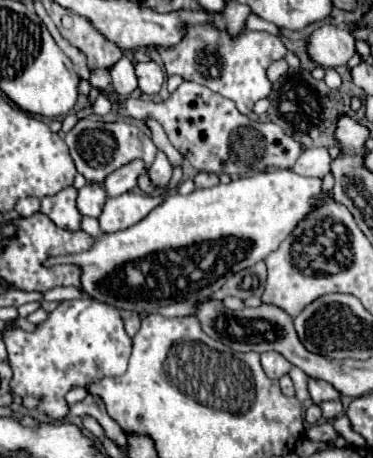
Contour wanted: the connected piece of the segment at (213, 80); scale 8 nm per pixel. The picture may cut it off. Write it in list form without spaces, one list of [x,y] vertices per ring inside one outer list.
[[[211,25],[189,27],[187,35],[177,47],[159,49],[159,55],[165,65],[167,75],[181,75],[185,81],[195,81],[211,91],[233,99],[237,109],[243,115],[251,115],[253,103],[261,97],[269,97],[271,81],[265,75],[265,69],[287,55],[283,41],[271,33],[243,31],[239,37],[229,37],[213,29]]]

